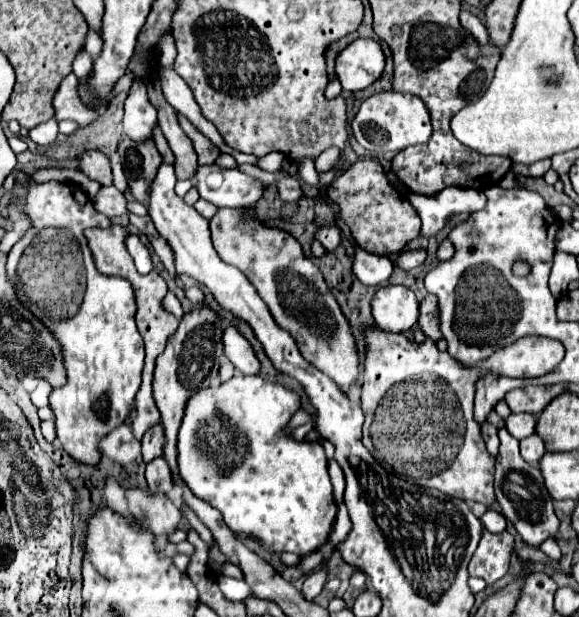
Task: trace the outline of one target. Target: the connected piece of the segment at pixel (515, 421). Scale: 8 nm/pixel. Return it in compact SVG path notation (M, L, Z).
M511 413L507 419L505 419L505 425L507 425L507 431L515 437L515 439L525 439L529 435L535 433L535 415L529 415L529 413Z

